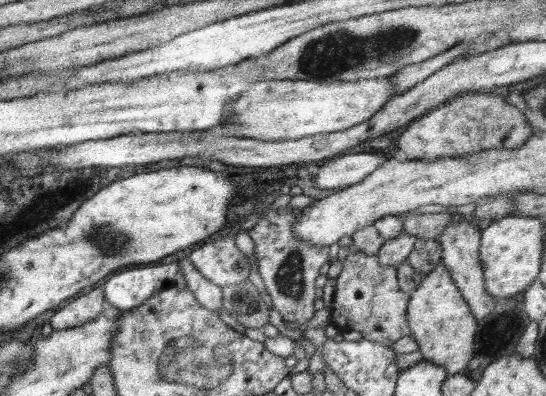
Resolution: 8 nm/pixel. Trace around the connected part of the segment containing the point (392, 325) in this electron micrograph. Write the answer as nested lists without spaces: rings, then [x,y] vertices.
[[[363,251],[349,254],[342,266],[329,289],[328,299],[332,306],[330,322],[341,333],[357,330],[363,339],[389,347],[399,338],[409,335],[407,305],[410,296],[398,285],[396,267],[382,265],[375,255]]]

